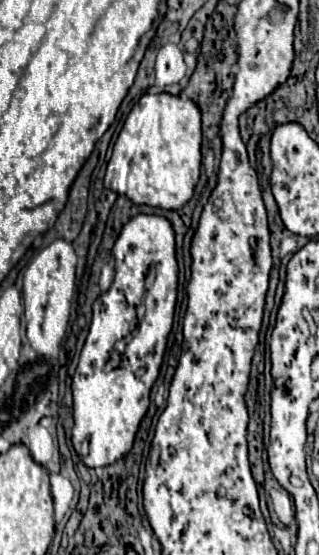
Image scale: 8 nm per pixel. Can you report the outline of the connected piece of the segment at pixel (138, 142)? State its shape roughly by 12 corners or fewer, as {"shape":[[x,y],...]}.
{"shape":[[144,93],[104,186],[180,209],[200,177],[200,109]]}

